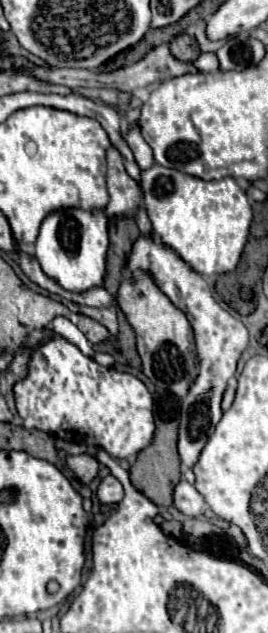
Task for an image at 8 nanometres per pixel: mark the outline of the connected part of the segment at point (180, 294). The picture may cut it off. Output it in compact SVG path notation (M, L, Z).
M141 234L133 242L123 274L133 274L135 270L143 270L147 276L151 276L153 282L159 286L159 290L177 308L181 308L181 312L185 312L195 334L199 376L189 388L187 396L181 400L181 416L179 416L179 456L183 464L193 466L223 416L221 410L223 392L227 388L229 378L233 378L237 370L237 360L249 342L249 332L237 318L233 318L225 308L221 308L215 302L211 286L205 280L205 276L201 276L185 260L181 260L181 256L175 250L159 242L155 234Z

